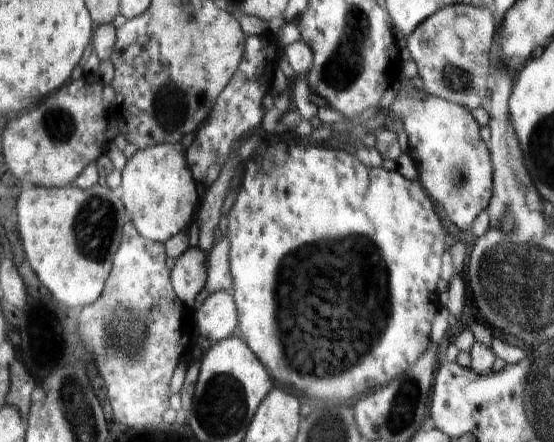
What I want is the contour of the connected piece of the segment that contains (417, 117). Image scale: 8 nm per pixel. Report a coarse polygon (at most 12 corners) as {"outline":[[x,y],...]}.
{"outline":[[414,97],[402,121],[428,197],[471,229],[493,194],[493,165],[470,110]]}

